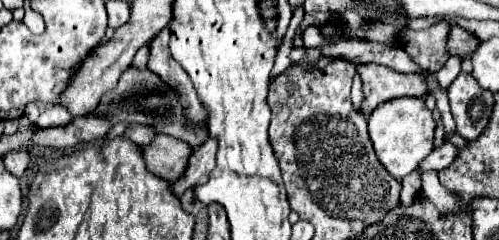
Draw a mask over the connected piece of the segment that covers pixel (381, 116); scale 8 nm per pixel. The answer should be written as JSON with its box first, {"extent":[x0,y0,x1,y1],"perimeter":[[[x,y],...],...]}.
{"extent":[368,97,436,181],"perimeter":[[[418,97],[386,101],[378,105],[368,117],[368,135],[372,139],[376,157],[396,181],[402,181],[406,175],[410,175],[418,167],[418,163],[432,151],[434,127],[436,125],[432,113]]]}

